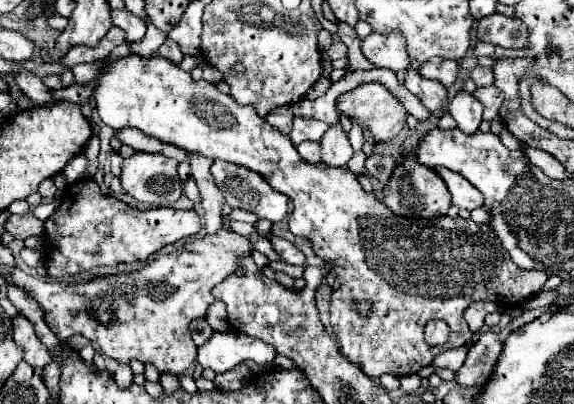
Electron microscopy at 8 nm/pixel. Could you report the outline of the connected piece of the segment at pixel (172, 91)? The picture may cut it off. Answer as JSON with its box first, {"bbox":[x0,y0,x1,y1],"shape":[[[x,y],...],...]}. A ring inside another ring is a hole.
{"bbox":[95,55,547,377],"shape":[[[129,55],[129,57],[123,57],[119,61],[115,61],[113,65],[107,67],[107,59],[101,59],[101,71],[105,71],[105,75],[101,77],[99,85],[95,87],[95,99],[97,99],[97,113],[101,117],[101,121],[113,129],[123,129],[123,127],[135,127],[143,133],[147,133],[149,137],[157,137],[159,141],[163,143],[171,143],[171,145],[177,145],[189,153],[201,153],[205,157],[211,157],[211,159],[223,159],[223,161],[229,161],[229,163],[235,163],[235,165],[241,165],[241,167],[247,167],[259,175],[265,177],[265,181],[277,189],[279,193],[287,195],[293,203],[295,203],[295,213],[289,215],[289,229],[293,235],[303,235],[307,237],[311,243],[313,243],[313,249],[319,257],[323,257],[325,261],[331,261],[333,263],[333,271],[337,273],[341,285],[337,291],[331,293],[331,325],[335,329],[335,335],[339,339],[339,345],[341,345],[341,353],[355,365],[359,365],[363,369],[365,375],[369,377],[379,377],[383,373],[391,373],[391,375],[397,375],[397,377],[405,377],[405,375],[413,375],[413,373],[419,373],[421,367],[427,367],[431,365],[431,361],[435,359],[435,355],[443,353],[443,351],[449,351],[449,349],[455,349],[455,347],[461,347],[465,343],[471,341],[471,329],[469,325],[465,323],[463,319],[463,311],[475,303],[475,301],[495,301],[495,303],[501,303],[501,305],[507,305],[507,307],[517,307],[521,303],[525,303],[529,297],[533,297],[541,287],[543,283],[547,281],[547,273],[543,271],[525,271],[525,269],[519,269],[511,257],[505,253],[505,249],[501,247],[501,241],[495,237],[493,229],[489,223],[485,225],[477,225],[473,223],[473,219],[451,219],[451,217],[437,217],[437,219],[405,219],[405,217],[399,217],[399,215],[393,215],[383,203],[379,203],[375,199],[375,195],[371,193],[365,193],[357,181],[357,177],[347,169],[347,167],[329,167],[325,163],[317,163],[317,165],[311,165],[307,161],[301,159],[301,155],[297,153],[297,149],[293,147],[291,139],[287,135],[283,135],[281,131],[277,131],[275,127],[271,127],[263,117],[259,117],[255,113],[255,109],[251,105],[239,105],[235,103],[235,99],[231,95],[225,95],[221,93],[213,83],[207,83],[207,81],[195,81],[191,79],[189,73],[185,73],[179,65],[173,65],[171,61],[159,57],[159,55],[151,55],[151,57],[139,57],[139,55]],[[357,303],[369,303],[371,305],[371,313],[367,317],[361,317],[355,309]],[[429,319],[443,319],[449,323],[451,327],[451,339],[443,345],[443,347],[429,347],[423,339],[423,327]]]}

